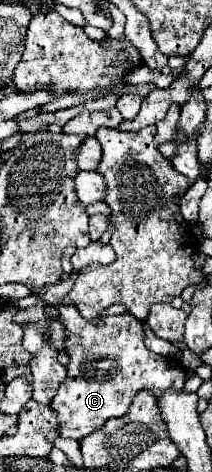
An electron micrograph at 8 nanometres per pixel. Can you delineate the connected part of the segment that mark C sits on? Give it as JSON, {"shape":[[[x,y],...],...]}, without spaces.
{"shape":[[[58,305],[60,319],[66,331],[64,351],[70,357],[66,365],[66,379],[58,387],[50,407],[58,415],[60,437],[84,439],[100,429],[108,419],[122,417],[134,395],[148,389],[152,395],[162,395],[166,389],[184,389],[184,367],[178,359],[168,359],[152,353],[144,345],[142,323],[132,315],[108,315],[94,319],[94,323],[80,317],[74,305]]]}

